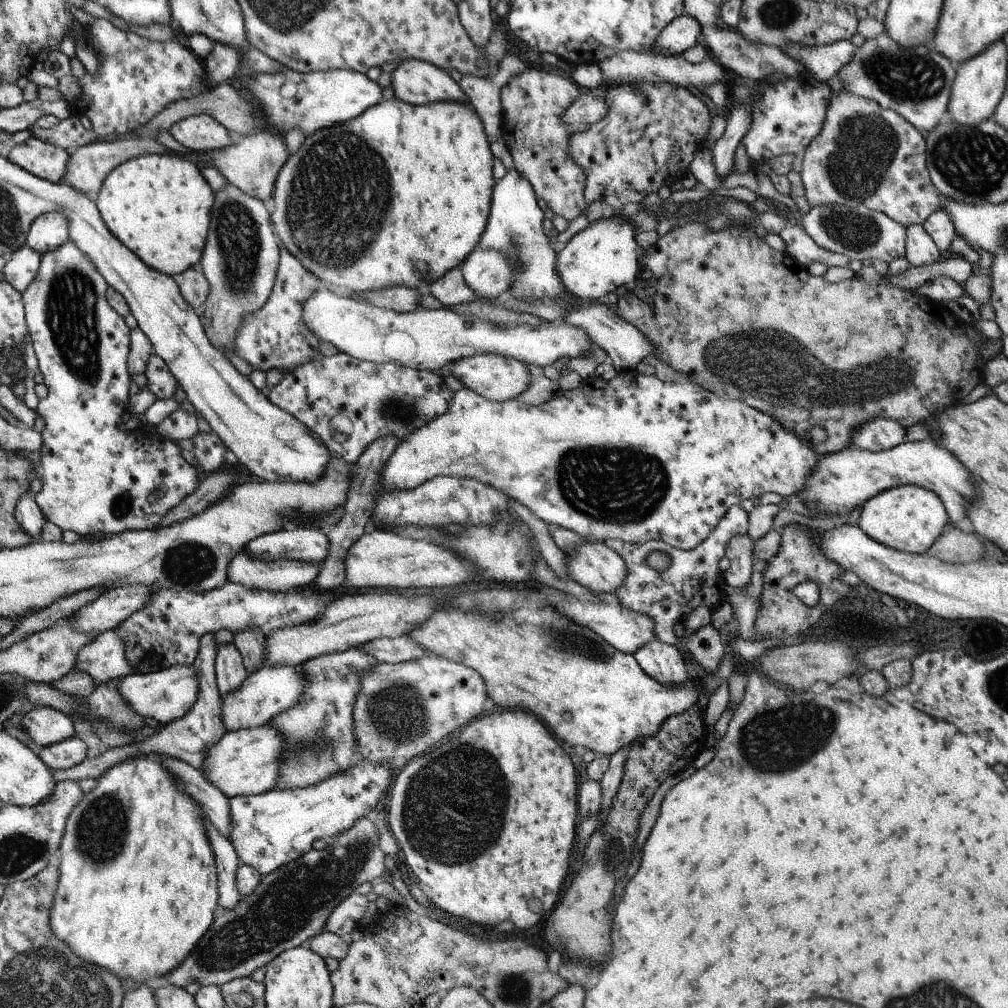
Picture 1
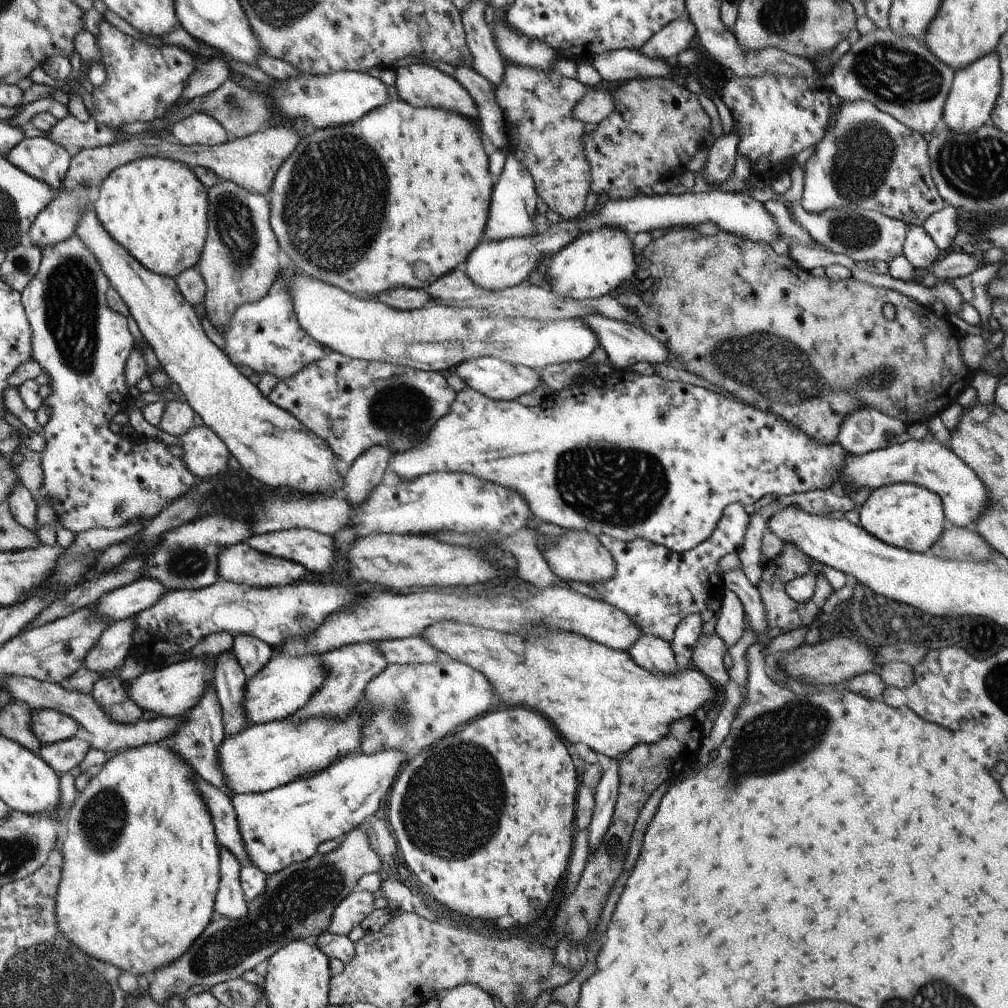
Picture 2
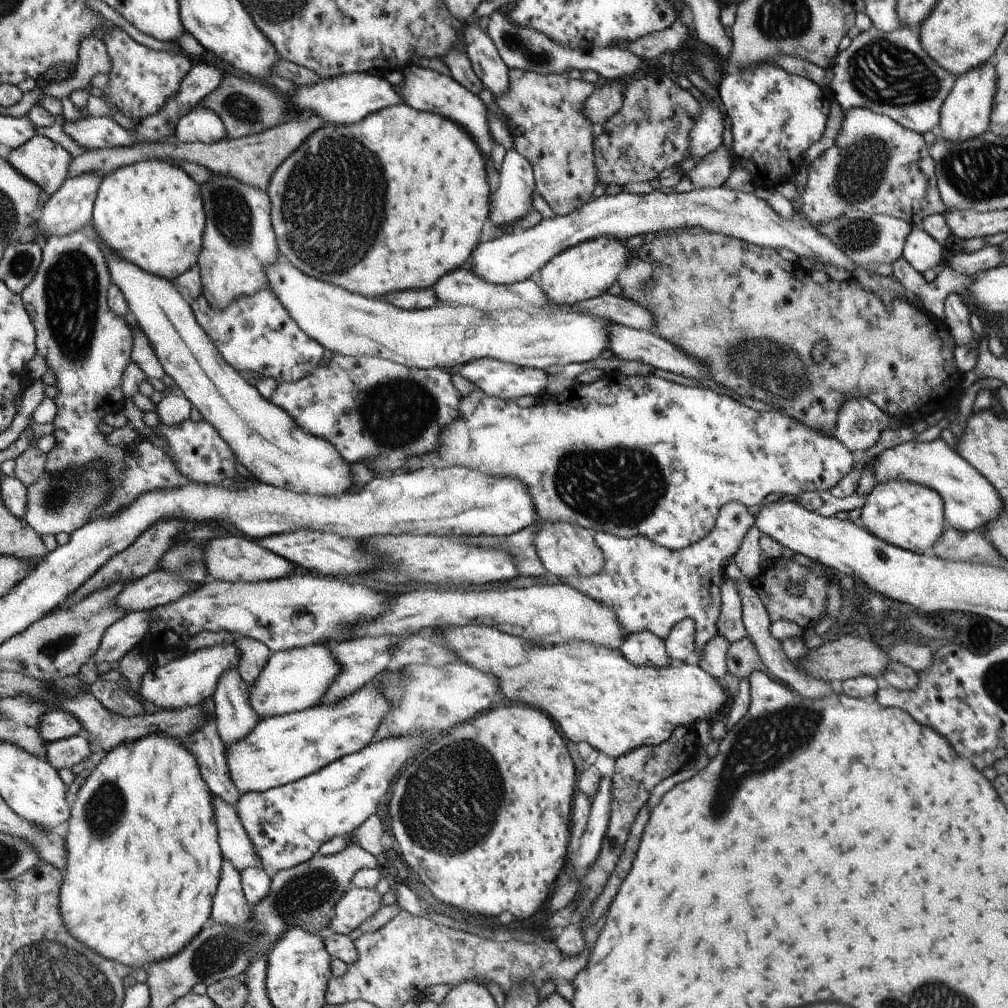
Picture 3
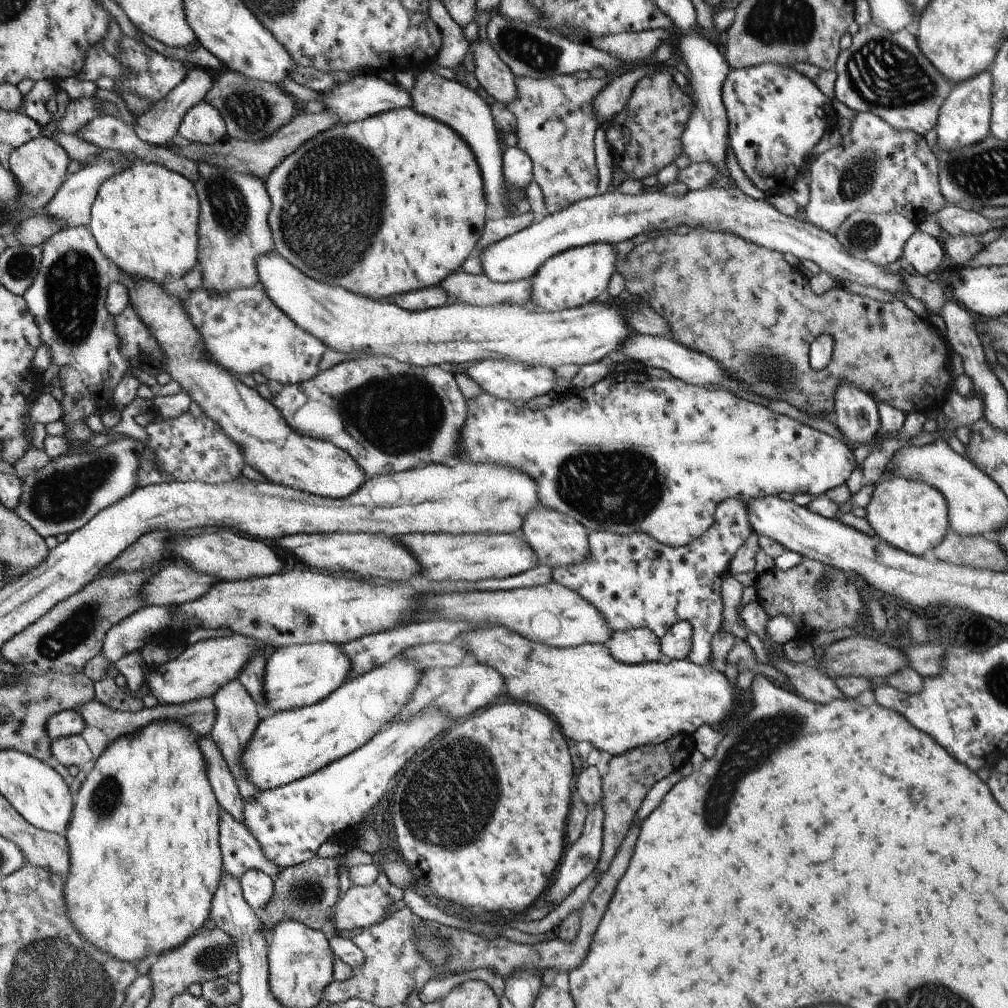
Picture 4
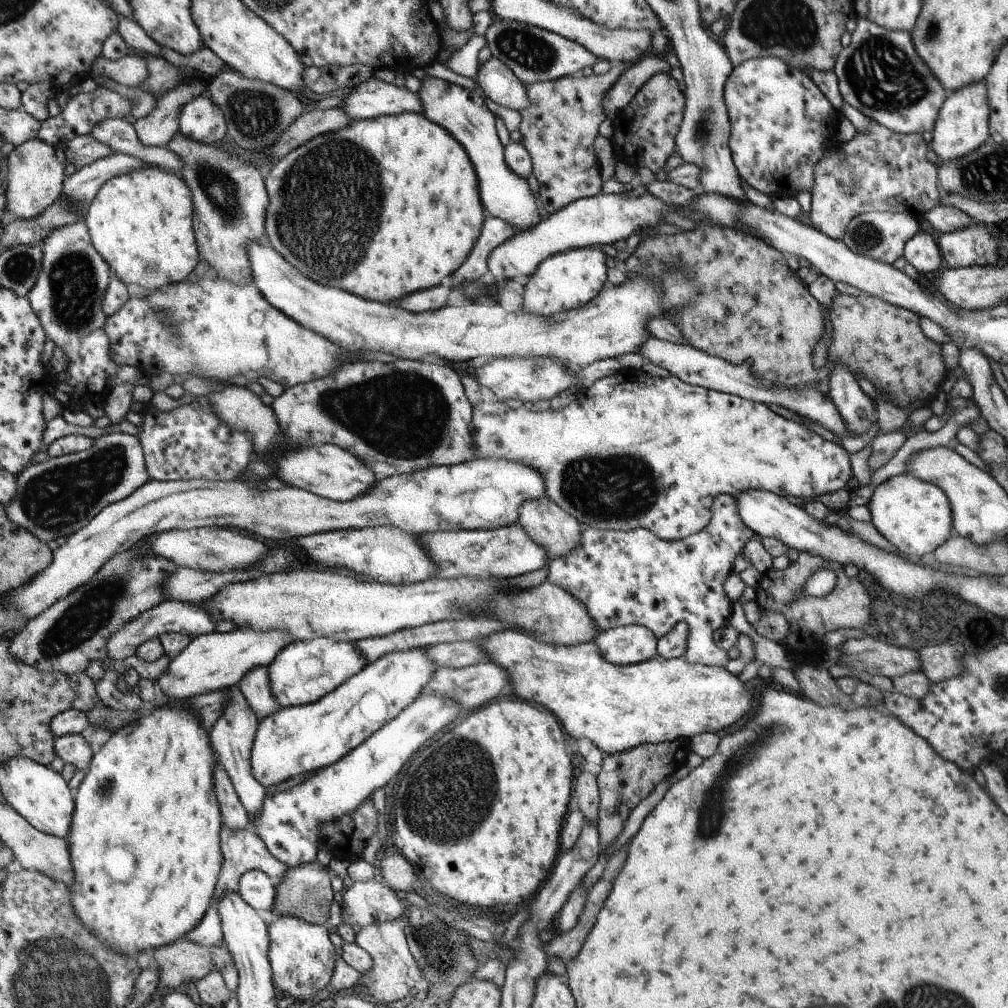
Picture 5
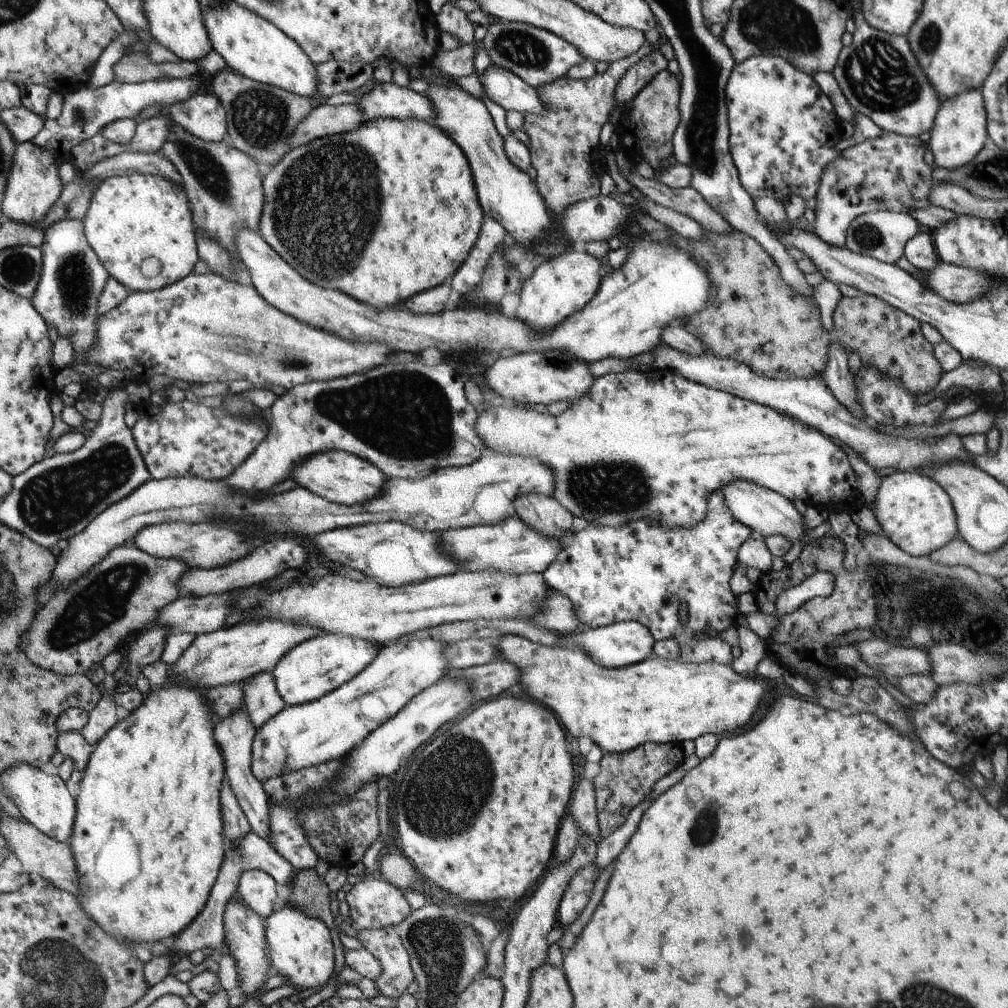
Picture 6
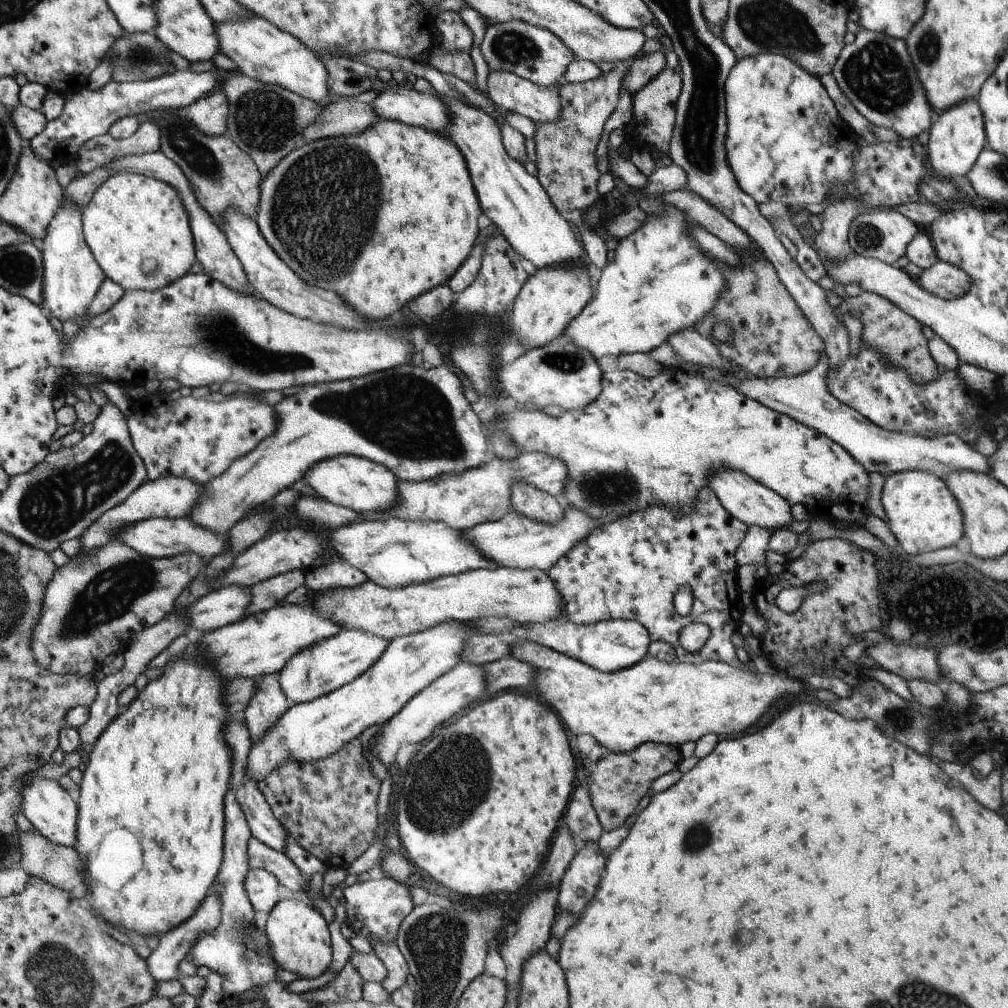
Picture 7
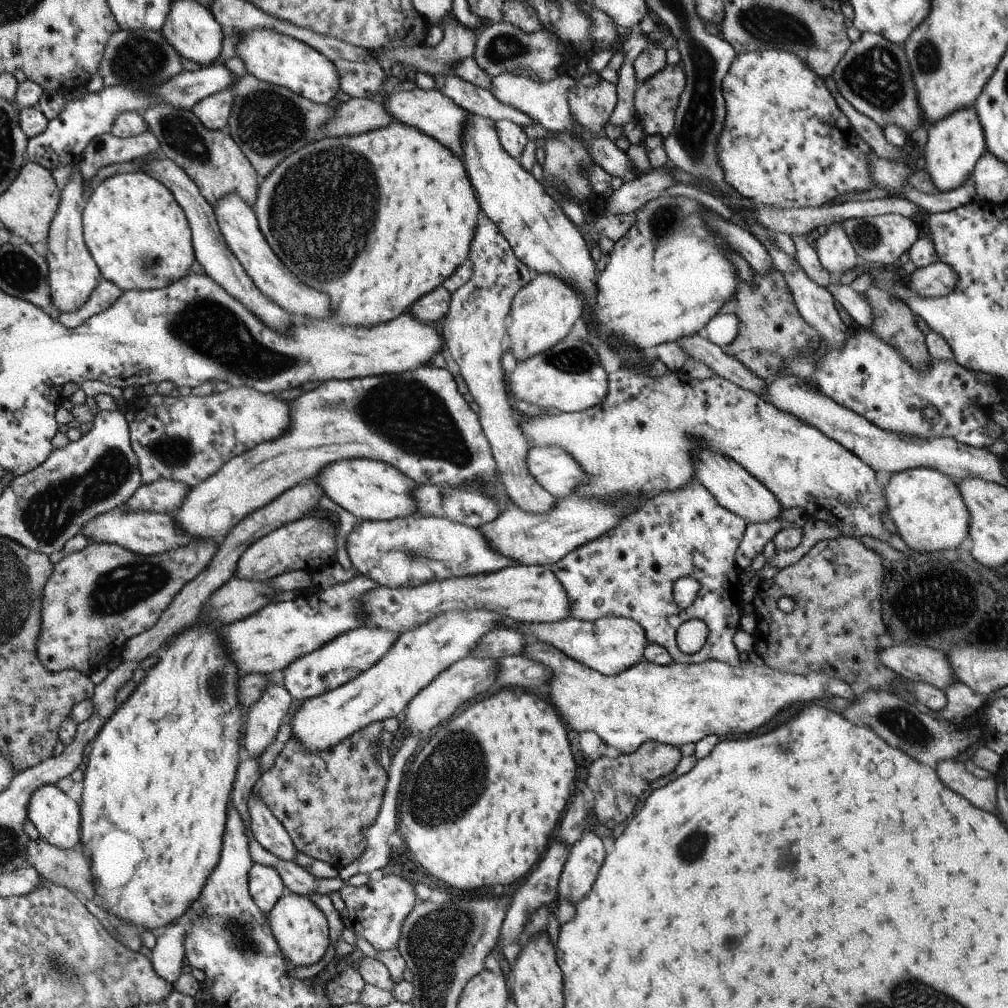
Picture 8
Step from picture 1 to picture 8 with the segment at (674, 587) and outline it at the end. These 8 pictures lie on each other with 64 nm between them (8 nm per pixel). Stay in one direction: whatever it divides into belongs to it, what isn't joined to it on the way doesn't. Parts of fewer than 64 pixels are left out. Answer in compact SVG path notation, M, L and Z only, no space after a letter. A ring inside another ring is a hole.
M692 480L688 482L688 486L676 492L664 492L643 499L642 505L622 518L618 526L614 526L606 534L600 534L598 538L592 539L592 542L572 550L556 564L551 564L549 569L568 594L568 602L572 606L570 617L580 622L594 622L604 616L626 617L639 622L646 632L648 643L664 646L670 652L674 663L698 664L716 660L740 667L743 663L732 641L743 615L743 584L735 554L744 538L746 525L745 520L728 512L702 484ZM681 576L690 576L700 584L698 596L686 610L680 610L673 597L674 582ZM692 619L705 622L709 633L702 650L689 655L678 648L676 633L683 622Z

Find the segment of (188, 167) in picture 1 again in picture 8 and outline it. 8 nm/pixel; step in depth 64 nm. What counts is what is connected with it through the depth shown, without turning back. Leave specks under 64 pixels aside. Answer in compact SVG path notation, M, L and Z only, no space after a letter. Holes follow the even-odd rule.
M145 172L118 174L98 184L83 210L83 237L99 265L102 279L114 282L122 291L166 288L186 277L194 264L194 238L186 212L169 187Z

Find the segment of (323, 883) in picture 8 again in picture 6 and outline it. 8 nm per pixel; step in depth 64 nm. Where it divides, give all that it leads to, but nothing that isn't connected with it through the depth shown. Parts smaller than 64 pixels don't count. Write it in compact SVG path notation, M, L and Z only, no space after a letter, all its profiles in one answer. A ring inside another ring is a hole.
M248 832L246 838L242 838L236 846L226 845L226 857L223 860L223 866L219 870L219 878L216 881L214 888L211 890L211 898L207 902L206 908L200 913L200 916L196 918L194 922L182 934L178 937L170 939L172 940L172 954L162 954L162 956L152 957L150 962L144 966L144 978L146 978L146 984L148 988L152 988L156 984L162 982L168 974L170 974L170 968L172 968L172 958L174 956L186 956L194 952L194 950L202 950L202 948L212 948L214 950L221 950L222 944L225 941L224 927L223 927L223 914L224 908L226 908L226 902L236 895L238 891L239 878L243 872L249 870L261 870L267 871L275 881L284 886L290 886L292 880L294 880L294 874L296 871L292 868L292 864L288 860L284 860L272 846L270 846L264 838L260 838L256 832Z

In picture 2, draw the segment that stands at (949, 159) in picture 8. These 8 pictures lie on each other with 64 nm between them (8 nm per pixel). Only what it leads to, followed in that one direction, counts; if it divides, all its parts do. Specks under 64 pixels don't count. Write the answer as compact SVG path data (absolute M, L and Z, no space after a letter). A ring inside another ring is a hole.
M996 50L972 62L970 66L956 70L944 103L943 118L947 128L956 130L958 134L970 134L976 132L980 126L991 124L991 114L1002 90L1000 84L1002 84L1002 70L1000 70L1000 54Z

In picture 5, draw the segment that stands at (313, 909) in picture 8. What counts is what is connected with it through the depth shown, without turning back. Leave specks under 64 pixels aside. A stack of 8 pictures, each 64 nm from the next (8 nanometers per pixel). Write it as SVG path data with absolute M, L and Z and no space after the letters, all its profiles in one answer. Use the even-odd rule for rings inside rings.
M290 915L278 916L267 929L275 991L281 992L282 998L293 998L296 1004L308 1002L330 982L334 962L338 961L336 950L328 938L328 930Z

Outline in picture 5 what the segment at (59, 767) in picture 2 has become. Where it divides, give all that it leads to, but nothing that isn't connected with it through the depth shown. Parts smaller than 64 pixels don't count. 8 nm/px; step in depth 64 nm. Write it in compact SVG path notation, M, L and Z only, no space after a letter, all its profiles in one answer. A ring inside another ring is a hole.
M81 733L55 737L55 753L56 757L66 764L74 764L76 768L80 768L85 772L94 756L90 746L88 746L88 742L86 742Z

